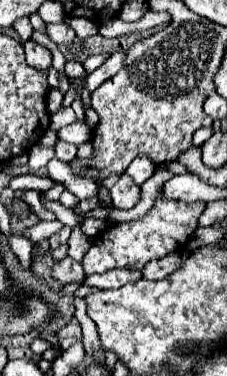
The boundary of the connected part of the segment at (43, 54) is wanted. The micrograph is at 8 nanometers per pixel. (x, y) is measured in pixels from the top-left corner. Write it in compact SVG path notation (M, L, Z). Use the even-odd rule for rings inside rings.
M28 39L24 43L24 53L26 53L26 63L36 67L36 69L48 69L52 65L52 53L44 45Z

